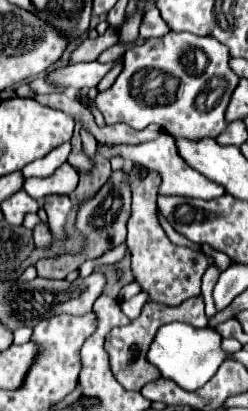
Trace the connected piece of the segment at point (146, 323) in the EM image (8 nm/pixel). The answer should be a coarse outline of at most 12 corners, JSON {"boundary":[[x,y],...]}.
{"boundary":[[204,298],[180,306],[146,302],[128,326],[106,336],[110,370],[124,390],[162,374],[146,352],[168,322],[208,326]]}

